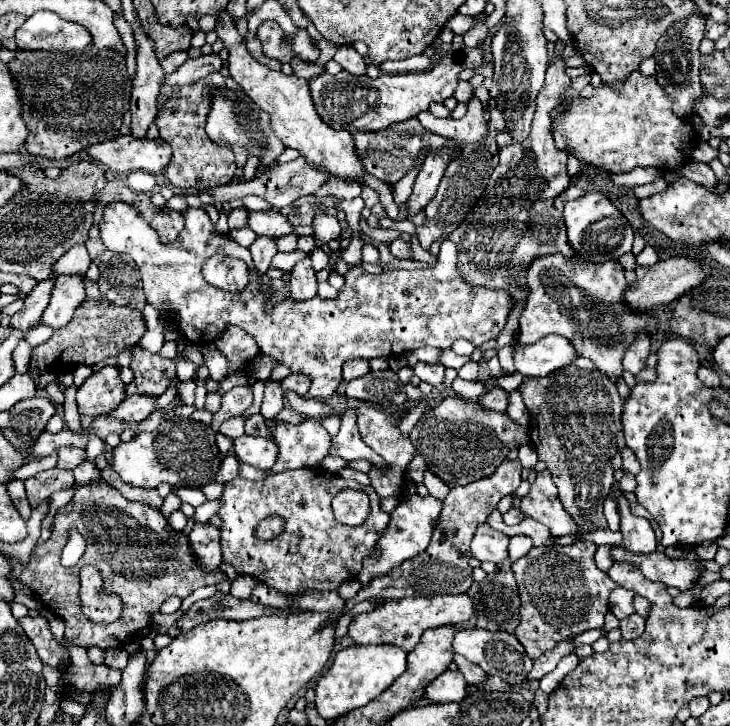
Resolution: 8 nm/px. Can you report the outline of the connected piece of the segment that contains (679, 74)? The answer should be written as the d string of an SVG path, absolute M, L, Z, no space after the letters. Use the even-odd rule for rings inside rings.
M697 12L695 16L689 16L687 20L677 20L667 28L667 32L659 38L655 60L657 60L657 80L659 84L675 98L673 110L679 116L691 114L691 108L695 106L695 100L701 100L701 82L699 82L699 66L701 66L701 52L699 44L705 36L705 20L707 14Z

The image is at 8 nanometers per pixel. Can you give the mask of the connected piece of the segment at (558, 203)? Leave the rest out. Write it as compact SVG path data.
M571 184L563 194L559 194L559 198L555 198L555 208L557 208L557 210L563 210L563 204L565 204L565 202L575 200L575 198L579 198L579 196L583 196L583 194L585 194L583 188Z

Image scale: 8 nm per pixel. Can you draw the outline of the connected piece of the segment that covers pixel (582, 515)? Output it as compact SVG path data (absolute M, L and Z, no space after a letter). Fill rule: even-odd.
M567 366L545 378L525 378L519 386L523 402L531 414L531 444L539 460L547 464L559 490L563 508L581 524L583 532L607 528L603 502L613 484L613 464L617 432L621 430L623 400L615 384L597 370Z

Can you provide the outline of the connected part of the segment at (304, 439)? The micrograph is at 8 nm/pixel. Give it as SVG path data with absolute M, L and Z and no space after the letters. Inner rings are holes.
M307 418L299 426L279 422L271 428L271 436L273 436L275 444L279 446L279 458L277 458L275 466L271 468L273 474L289 470L289 468L321 468L323 458L329 456L329 450L331 450L331 436L321 426L321 422L315 418Z

